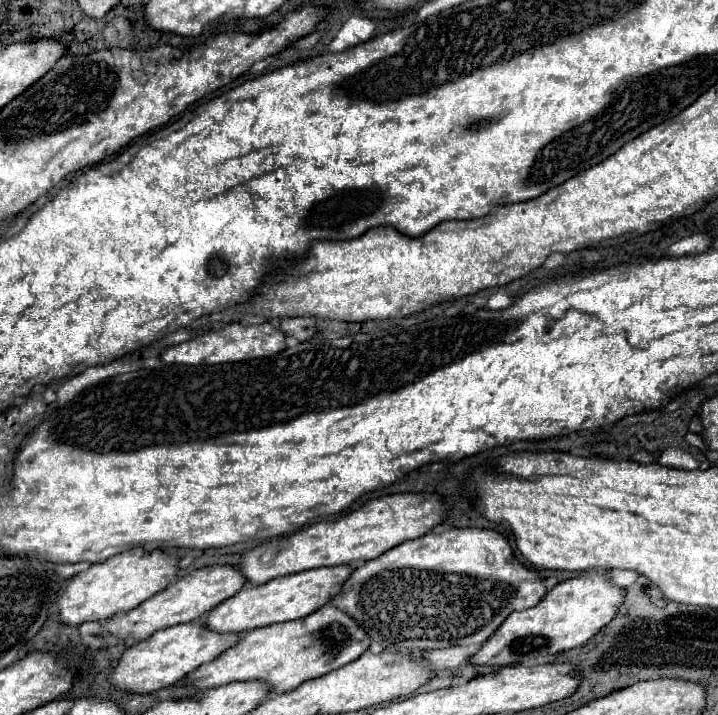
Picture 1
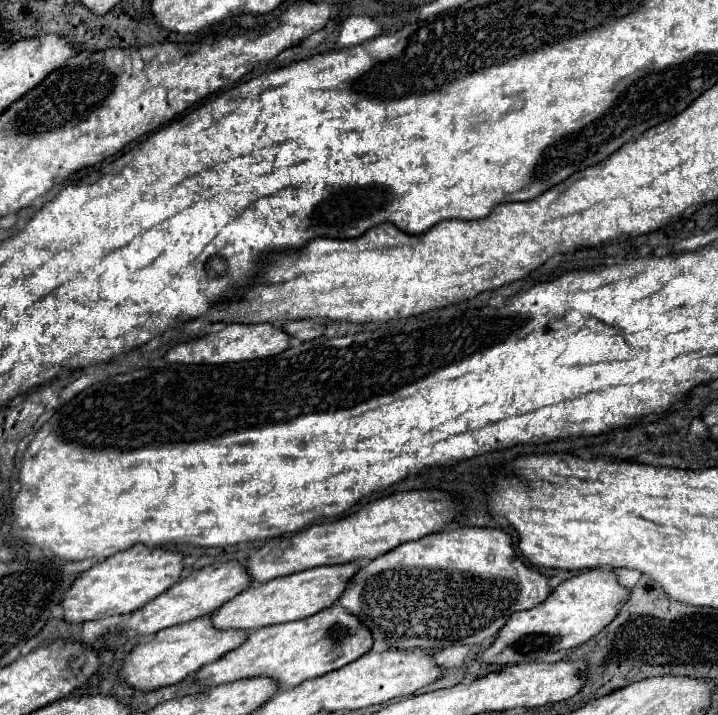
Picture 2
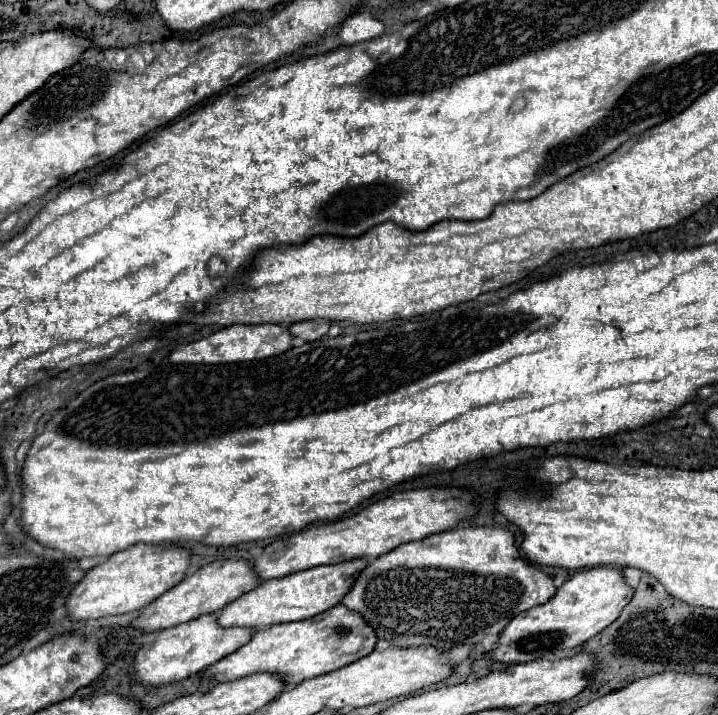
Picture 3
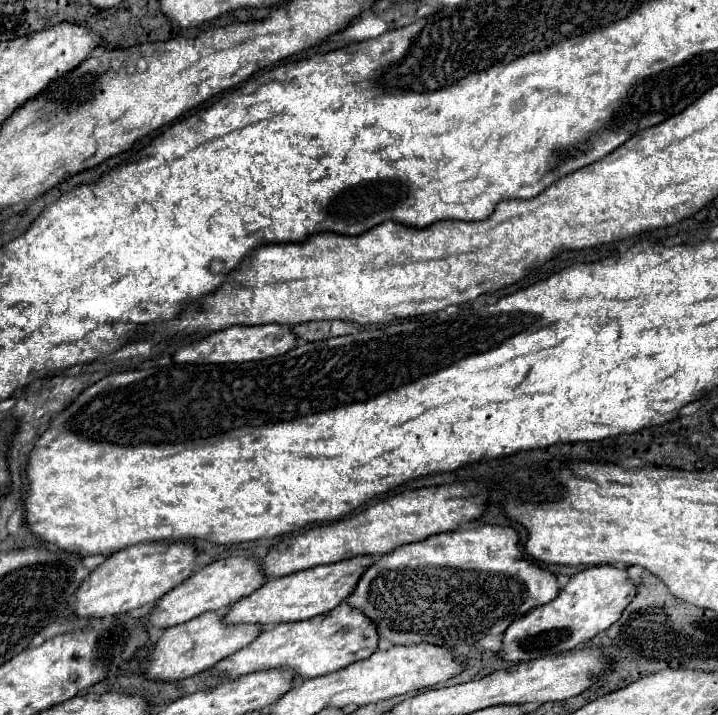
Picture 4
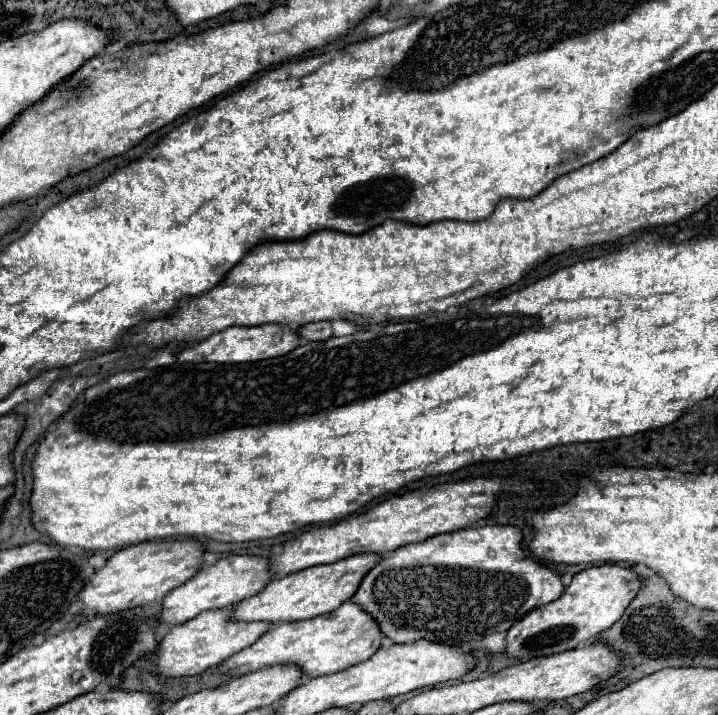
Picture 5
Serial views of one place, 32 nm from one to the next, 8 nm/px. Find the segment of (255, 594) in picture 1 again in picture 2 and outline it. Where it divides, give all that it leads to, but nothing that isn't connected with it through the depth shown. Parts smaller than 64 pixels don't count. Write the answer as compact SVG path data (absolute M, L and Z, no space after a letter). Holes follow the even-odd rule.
M346 562L336 566L318 566L310 570L302 570L300 574L290 574L282 578L268 580L264 584L254 584L252 588L244 590L230 602L226 602L220 610L212 614L212 622L220 630L228 628L242 628L242 630L256 630L280 622L292 622L292 620L304 620L308 616L318 614L324 608L330 608L336 598L346 590L346 584L352 580L352 576L360 570L360 562Z

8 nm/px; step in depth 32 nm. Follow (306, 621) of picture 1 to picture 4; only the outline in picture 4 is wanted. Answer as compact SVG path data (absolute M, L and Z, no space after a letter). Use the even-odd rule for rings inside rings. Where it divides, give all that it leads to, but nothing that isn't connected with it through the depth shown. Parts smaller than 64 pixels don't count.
M342 602L328 614L320 614L302 622L278 624L272 630L264 630L252 644L218 662L212 672L220 678L238 678L258 670L292 668L296 670L298 680L316 678L330 672L338 672L354 662L366 660L376 652L378 640L378 630L376 626L372 626L368 616L358 612L358 608Z

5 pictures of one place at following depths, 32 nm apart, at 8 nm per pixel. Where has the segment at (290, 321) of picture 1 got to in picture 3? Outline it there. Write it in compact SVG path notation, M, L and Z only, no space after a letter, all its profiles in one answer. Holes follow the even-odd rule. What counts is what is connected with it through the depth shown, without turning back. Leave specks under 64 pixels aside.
M308 320L308 322L292 324L290 332L302 340L320 340L322 336L328 334L328 328L330 328L328 320Z

